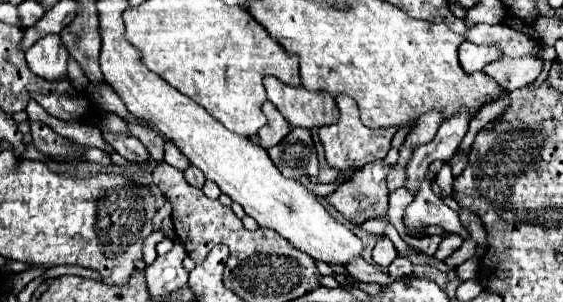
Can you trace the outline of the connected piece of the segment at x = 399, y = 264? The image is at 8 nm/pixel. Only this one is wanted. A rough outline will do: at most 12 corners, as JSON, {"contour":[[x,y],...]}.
{"contour":[[397,256],[387,270],[393,278],[409,276],[413,264]]}

